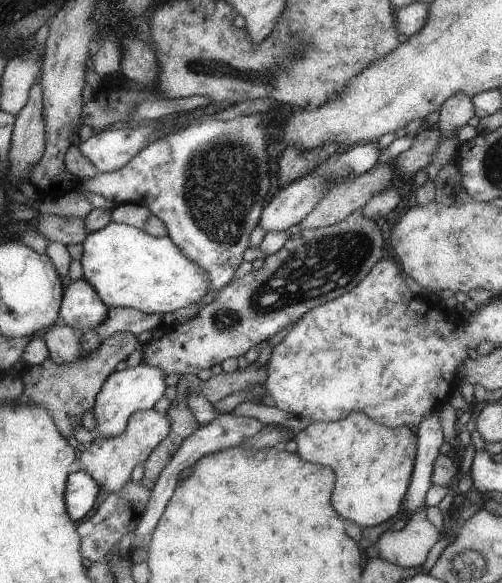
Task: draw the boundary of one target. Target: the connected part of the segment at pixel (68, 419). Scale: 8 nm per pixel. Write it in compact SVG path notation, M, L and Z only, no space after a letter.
M118 331L105 339L104 344L82 356L72 364L56 364L52 357L46 358L44 364L30 366L28 372L20 377L25 385L23 393L18 398L30 405L40 405L52 414L60 432L68 438L74 434L76 426L82 424L86 412L95 407L98 394L104 387L106 379L113 374L120 360L125 360L128 354L140 346L136 336L130 332Z

